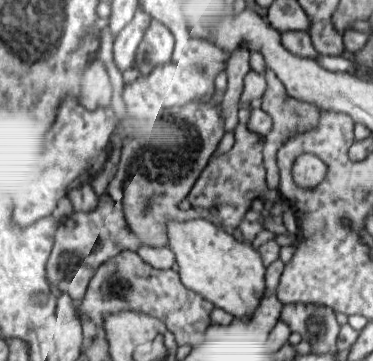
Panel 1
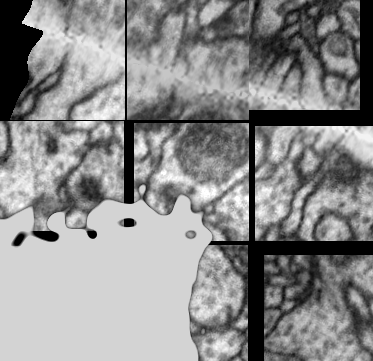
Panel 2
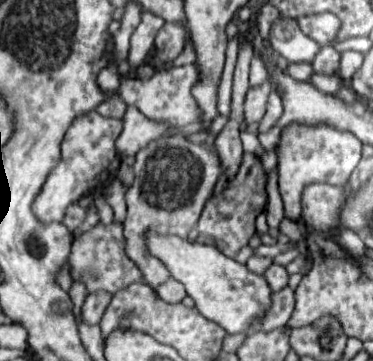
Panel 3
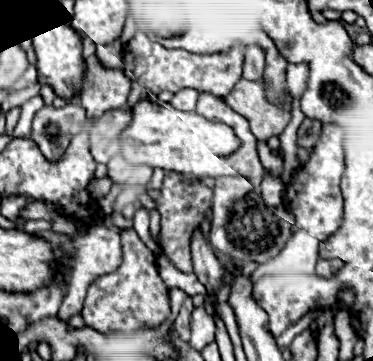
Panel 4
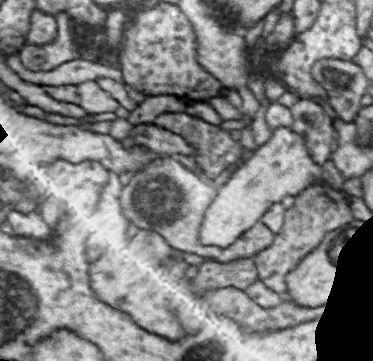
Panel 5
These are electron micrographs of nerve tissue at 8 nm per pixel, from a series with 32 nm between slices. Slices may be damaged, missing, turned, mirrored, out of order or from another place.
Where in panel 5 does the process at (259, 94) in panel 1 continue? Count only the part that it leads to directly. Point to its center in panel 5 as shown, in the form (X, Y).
(93, 98)

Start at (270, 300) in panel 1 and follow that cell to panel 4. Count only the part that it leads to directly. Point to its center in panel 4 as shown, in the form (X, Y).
(105, 89)

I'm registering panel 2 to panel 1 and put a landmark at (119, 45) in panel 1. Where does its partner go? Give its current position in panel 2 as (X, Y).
(206, 5)

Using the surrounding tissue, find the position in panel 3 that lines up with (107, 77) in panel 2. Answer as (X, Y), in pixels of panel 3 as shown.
(48, 162)

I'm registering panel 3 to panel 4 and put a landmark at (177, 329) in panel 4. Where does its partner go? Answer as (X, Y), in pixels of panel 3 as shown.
(278, 106)

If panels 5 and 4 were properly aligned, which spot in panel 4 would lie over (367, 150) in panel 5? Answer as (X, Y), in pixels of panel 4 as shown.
(99, 75)

